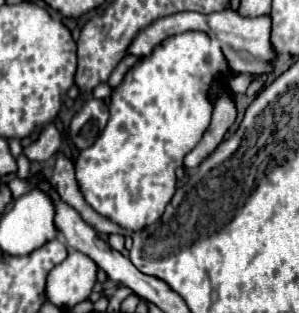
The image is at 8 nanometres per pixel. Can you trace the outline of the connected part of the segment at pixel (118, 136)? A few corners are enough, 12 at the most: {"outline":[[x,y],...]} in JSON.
{"outline":[[201,32],[165,40],[113,88],[75,162],[129,232],[161,218],[209,128],[227,66]]}

